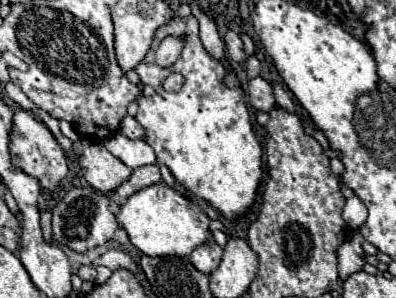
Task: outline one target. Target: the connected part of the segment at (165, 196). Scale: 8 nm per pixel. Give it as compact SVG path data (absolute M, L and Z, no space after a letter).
M159 182L149 188L143 188L127 198L127 202L121 206L117 220L121 228L127 232L131 244L155 258L155 256L189 256L195 246L207 242L209 236L209 218L199 210L197 204L193 204L189 198L185 198L181 192L169 188L167 184Z

